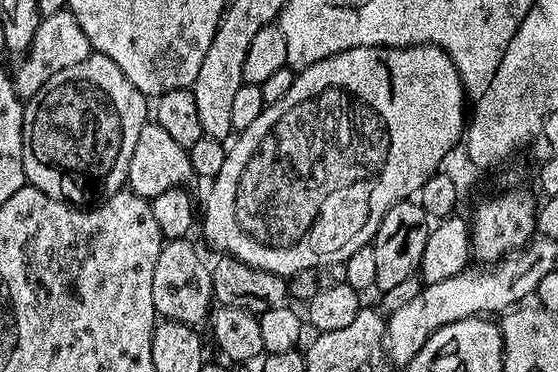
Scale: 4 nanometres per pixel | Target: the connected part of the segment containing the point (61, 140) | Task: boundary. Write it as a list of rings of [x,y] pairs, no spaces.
[[[94,52],[88,58],[84,58],[84,62],[64,66],[64,70],[52,74],[52,78],[48,82],[44,82],[44,86],[40,86],[40,90],[36,90],[36,94],[32,94],[25,101],[26,109],[22,112],[22,120],[20,119],[22,165],[26,175],[26,184],[36,190],[44,190],[44,194],[48,194],[52,198],[67,201],[75,206],[97,206],[103,203],[104,198],[112,197],[117,192],[123,191],[124,185],[127,183],[128,166],[132,162],[132,150],[136,150],[136,138],[140,138],[140,130],[148,123],[148,104],[146,108],[146,103],[148,103],[146,93],[136,86],[132,86],[132,82],[128,82],[124,70],[120,70],[120,66],[116,66],[116,62],[112,62],[112,58],[99,52]]]

